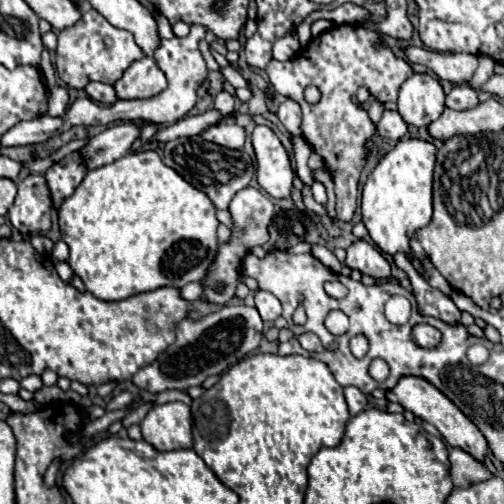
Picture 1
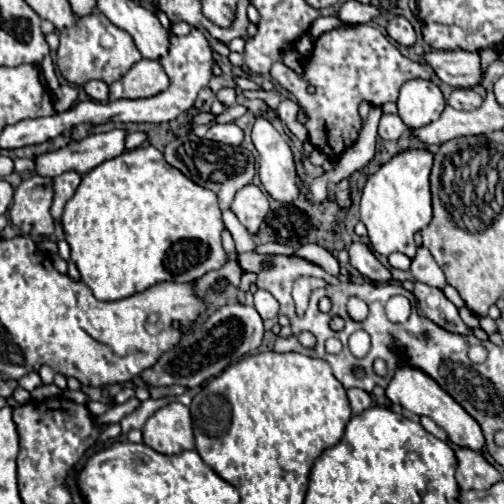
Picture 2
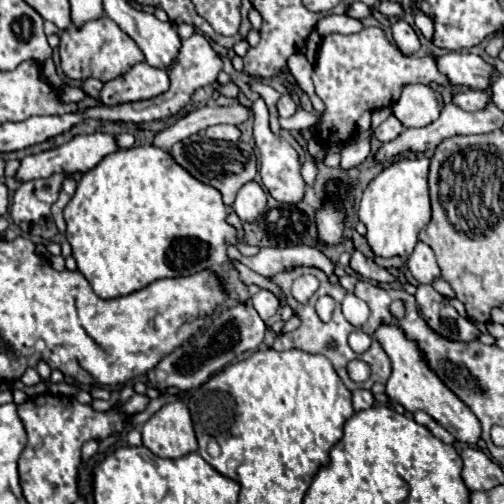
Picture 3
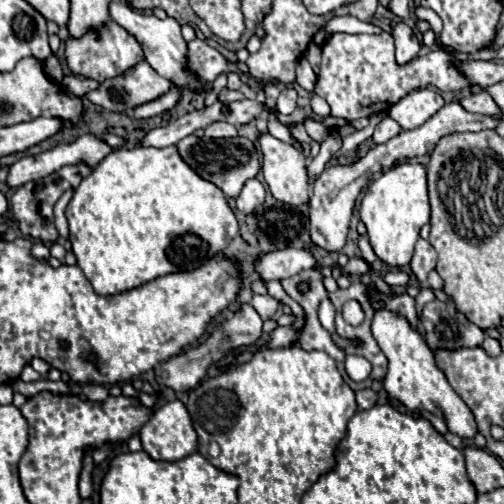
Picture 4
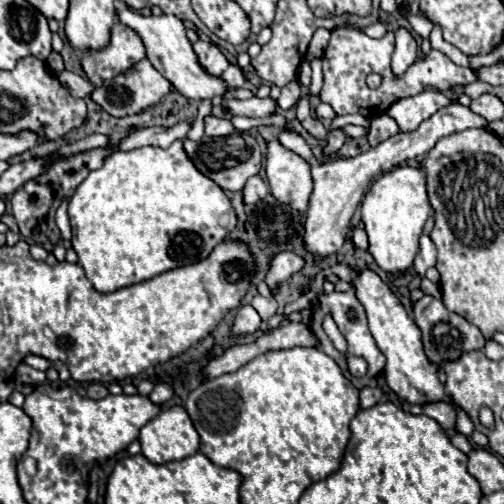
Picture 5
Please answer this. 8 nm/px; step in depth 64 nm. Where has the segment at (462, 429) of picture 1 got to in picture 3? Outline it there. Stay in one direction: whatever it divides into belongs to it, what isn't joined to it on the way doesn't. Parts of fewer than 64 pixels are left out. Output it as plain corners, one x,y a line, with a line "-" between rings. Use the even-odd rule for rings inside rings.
380,324
374,332
374,338
380,342
380,346
384,348
384,352
392,362
392,374
386,382
388,398
400,402
408,412
422,410
430,414
440,426
444,426
460,442
466,444
478,442
480,422
476,420
476,416
472,416
472,410
436,376
436,372
428,368
428,362
424,360
424,352
420,352
418,344
414,340
408,340
408,336
404,336
404,330
396,324

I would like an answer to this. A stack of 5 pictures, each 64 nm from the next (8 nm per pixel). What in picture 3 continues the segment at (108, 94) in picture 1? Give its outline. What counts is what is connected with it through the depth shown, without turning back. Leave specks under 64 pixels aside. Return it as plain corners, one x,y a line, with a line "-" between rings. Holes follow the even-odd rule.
88,78
88,80
84,80
84,82
80,84
80,88
82,88
88,96
96,98
96,96
100,94
100,90
102,90
102,82
96,80
96,78

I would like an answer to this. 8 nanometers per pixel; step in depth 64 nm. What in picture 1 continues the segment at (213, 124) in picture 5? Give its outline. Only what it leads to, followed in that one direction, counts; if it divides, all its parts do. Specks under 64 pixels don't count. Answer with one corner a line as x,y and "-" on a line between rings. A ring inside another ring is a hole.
234,122
214,124
202,136
210,142
216,142
216,144
220,144
224,148
232,148
232,150
242,150
242,146
244,146
244,128
240,128

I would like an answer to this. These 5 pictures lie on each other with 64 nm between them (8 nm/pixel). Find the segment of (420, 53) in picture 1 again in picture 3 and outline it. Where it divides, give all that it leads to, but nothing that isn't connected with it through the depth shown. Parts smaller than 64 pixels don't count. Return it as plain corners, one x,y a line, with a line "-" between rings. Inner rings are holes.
448,52
438,56
440,70
454,86
470,86
474,90
486,90
492,80
494,66
472,52

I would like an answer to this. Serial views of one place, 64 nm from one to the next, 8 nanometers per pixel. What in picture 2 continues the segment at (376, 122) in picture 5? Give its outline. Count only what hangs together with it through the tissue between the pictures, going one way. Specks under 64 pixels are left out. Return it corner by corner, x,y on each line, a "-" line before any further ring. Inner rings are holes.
388,114
380,118
380,126
378,126
378,136
382,140
398,140
404,132
408,132
406,124
400,120
398,114

